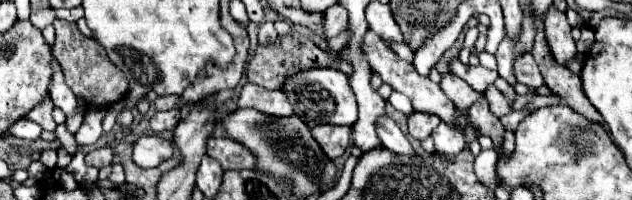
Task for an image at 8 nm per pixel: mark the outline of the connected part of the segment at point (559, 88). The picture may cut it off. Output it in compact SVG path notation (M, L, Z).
M536 20L534 26L536 26L536 38L534 38L534 46L532 46L534 52L532 54L536 58L536 64L540 66L544 84L554 94L558 94L572 110L588 116L590 120L602 122L602 116L598 116L596 108L590 104L590 100L586 100L586 96L582 92L580 76L576 76L574 72L558 66L554 56L550 54L550 48L548 48L548 42L546 42L546 36L544 36L542 20Z

